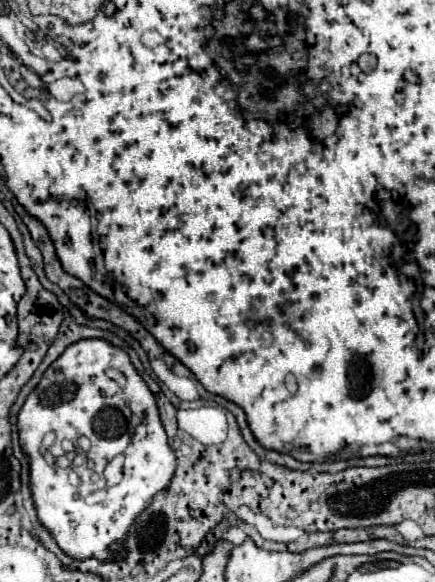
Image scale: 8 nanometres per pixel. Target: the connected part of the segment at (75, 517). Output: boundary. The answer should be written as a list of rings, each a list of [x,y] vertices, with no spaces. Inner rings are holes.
[[[98,338],[68,346],[68,350],[64,350],[64,354],[50,364],[44,378],[50,382],[46,396],[28,396],[18,414],[20,444],[30,458],[30,490],[38,520],[50,530],[58,546],[72,558],[122,558],[124,552],[112,554],[108,546],[126,538],[134,518],[148,506],[158,490],[168,488],[176,468],[176,458],[168,446],[154,394],[136,372],[130,356],[108,340]],[[108,368],[120,370],[126,376],[126,388],[120,388],[118,382],[106,374]],[[50,430],[54,430],[56,436],[70,440],[86,436],[92,442],[90,454],[94,462],[94,478],[90,478],[90,482],[86,482],[86,486],[78,492],[74,492],[72,484],[62,484],[62,476],[56,466],[52,466],[40,452],[42,438]],[[118,454],[126,456],[124,478],[116,486],[106,486],[102,472],[108,460]],[[88,490],[106,490],[106,498],[98,504],[88,504],[86,498],[74,498],[76,494],[86,496]]]

